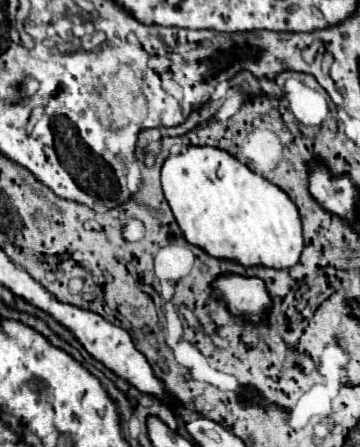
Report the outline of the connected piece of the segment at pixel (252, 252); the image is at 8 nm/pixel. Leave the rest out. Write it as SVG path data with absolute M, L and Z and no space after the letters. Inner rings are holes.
M189 145L185 153L169 155L161 169L161 185L185 239L209 255L273 269L289 269L299 261L303 235L295 203L227 151Z

